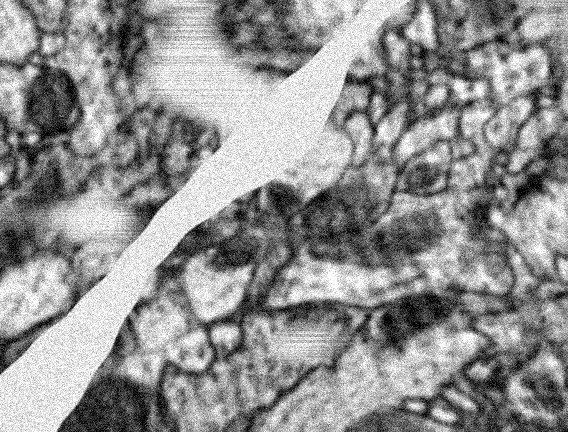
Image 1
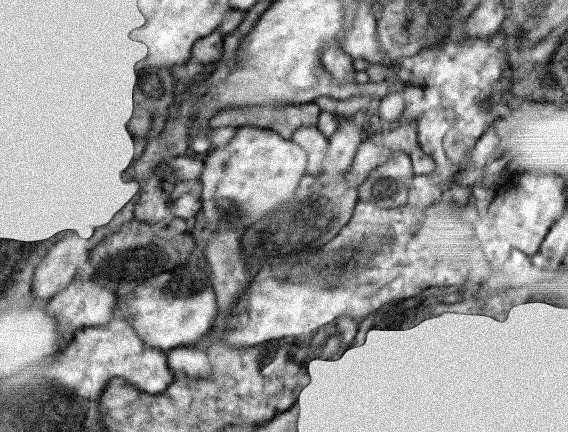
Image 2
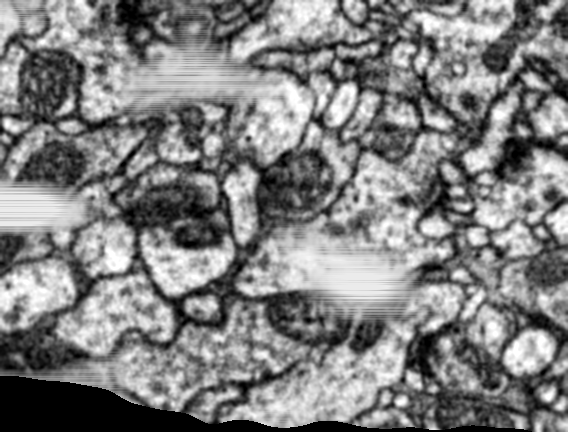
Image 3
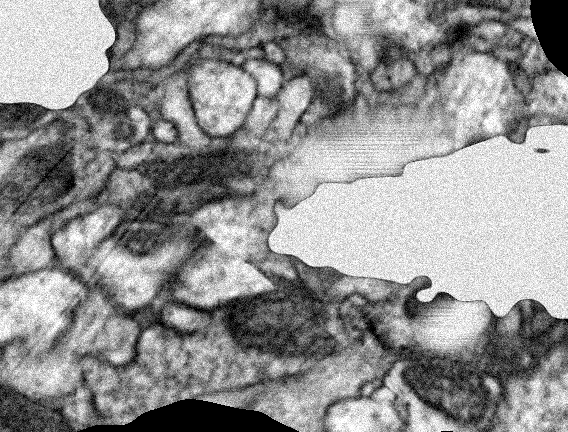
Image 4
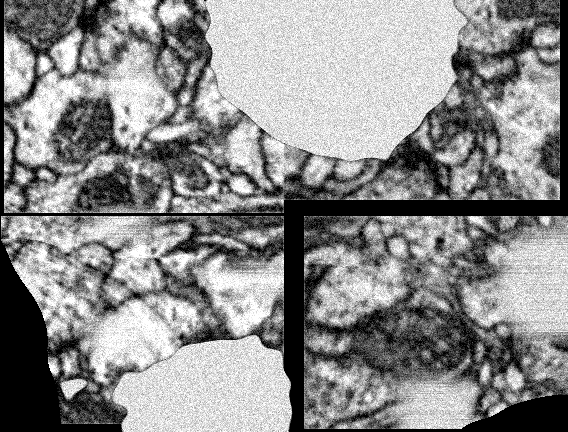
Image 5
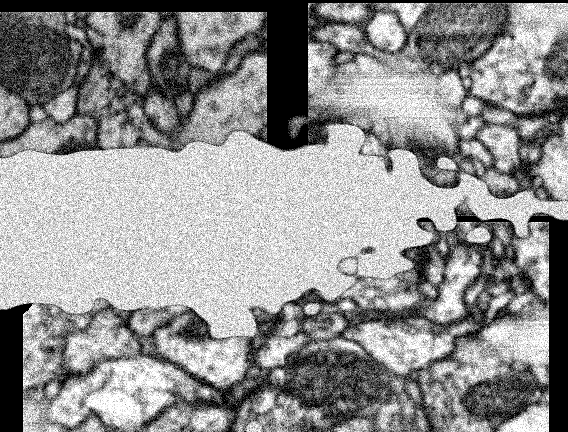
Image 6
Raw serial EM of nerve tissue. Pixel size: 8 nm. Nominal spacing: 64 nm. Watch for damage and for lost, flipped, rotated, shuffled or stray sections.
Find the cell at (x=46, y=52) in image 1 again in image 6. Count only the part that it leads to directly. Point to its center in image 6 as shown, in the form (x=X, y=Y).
(x=62, y=108)

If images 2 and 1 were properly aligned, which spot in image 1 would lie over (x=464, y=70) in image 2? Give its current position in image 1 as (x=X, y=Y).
(x=514, y=68)

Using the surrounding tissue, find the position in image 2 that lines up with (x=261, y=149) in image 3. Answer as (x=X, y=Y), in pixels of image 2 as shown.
(x=244, y=206)

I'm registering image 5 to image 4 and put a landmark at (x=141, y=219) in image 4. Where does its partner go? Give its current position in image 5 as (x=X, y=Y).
(x=210, y=235)

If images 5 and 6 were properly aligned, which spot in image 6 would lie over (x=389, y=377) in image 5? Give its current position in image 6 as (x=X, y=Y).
(x=305, y=405)

